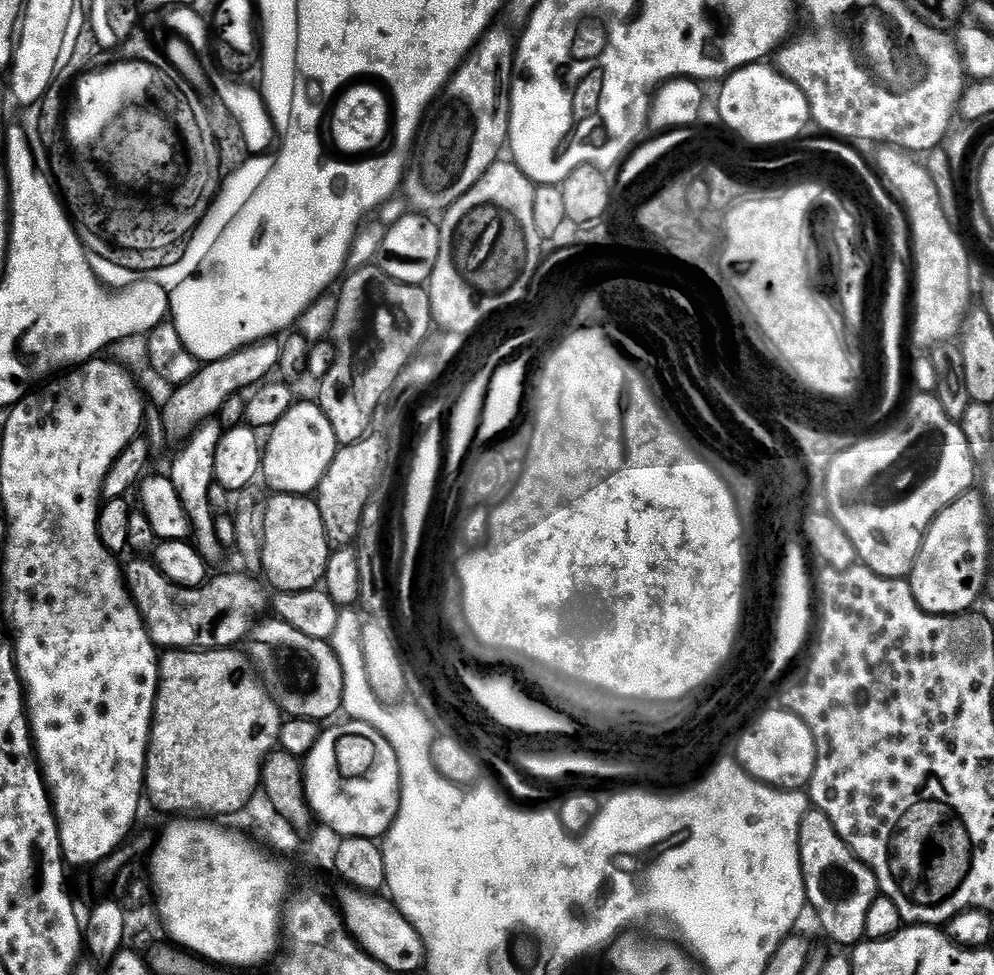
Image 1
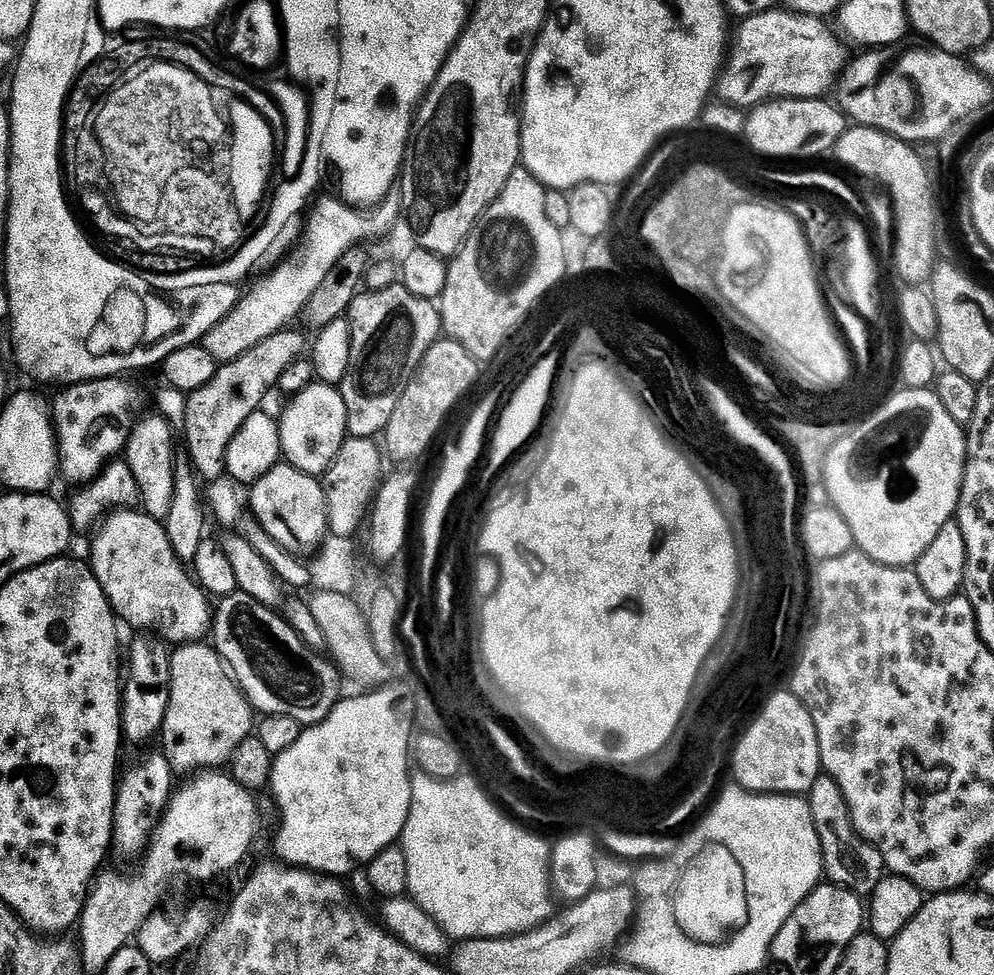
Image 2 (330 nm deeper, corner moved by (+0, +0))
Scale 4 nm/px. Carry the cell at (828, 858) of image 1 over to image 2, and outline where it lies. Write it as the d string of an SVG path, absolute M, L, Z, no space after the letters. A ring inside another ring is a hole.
M821 774L814 782L814 786L806 793L806 799L810 806L810 814L814 818L814 830L818 830L818 838L822 846L822 858L824 859L824 876L831 883L838 884L842 888L848 888L861 898L871 897L873 890L878 886L878 882L884 879L886 869L882 854L869 840L864 838L854 826L850 816L850 806L846 802L845 795L842 794L842 786L827 774Z

